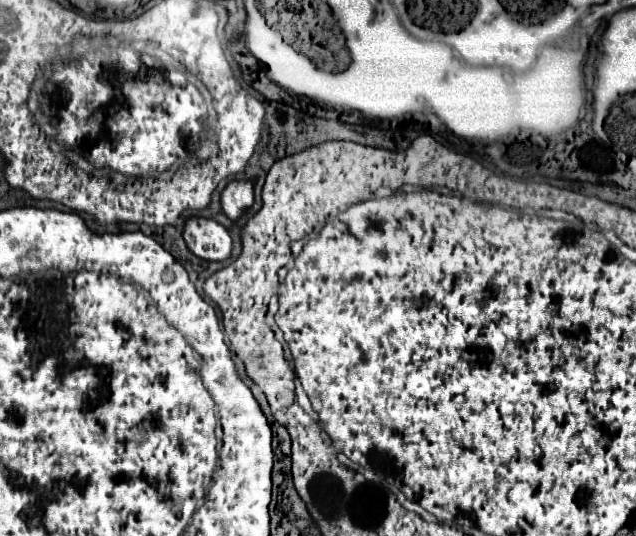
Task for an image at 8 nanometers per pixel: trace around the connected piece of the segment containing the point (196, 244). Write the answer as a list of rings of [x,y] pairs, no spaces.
[[[189,217],[183,225],[189,251],[207,261],[225,261],[231,255],[231,237],[223,225],[205,217]]]

